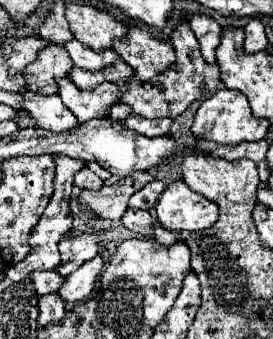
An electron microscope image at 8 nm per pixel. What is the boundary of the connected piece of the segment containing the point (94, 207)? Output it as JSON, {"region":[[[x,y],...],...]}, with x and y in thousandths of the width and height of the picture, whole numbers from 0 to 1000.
{"region":[[[516,504],[487,522],[458,522],[436,540],[407,552],[370,552],[363,563],[297,563],[282,581],[289,605],[326,611],[355,640],[399,646],[399,652],[436,652],[443,634],[465,622],[465,593],[473,581],[524,558],[538,540],[553,540],[568,522],[538,504]]]}

